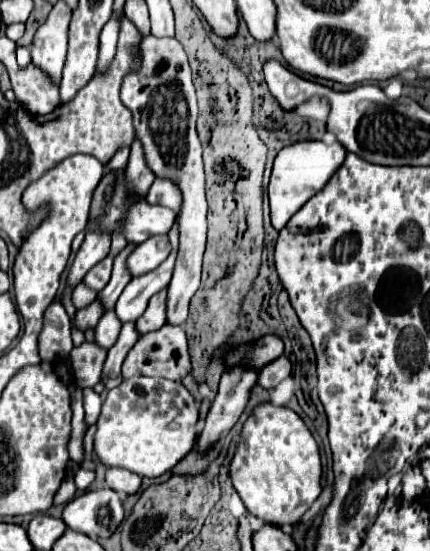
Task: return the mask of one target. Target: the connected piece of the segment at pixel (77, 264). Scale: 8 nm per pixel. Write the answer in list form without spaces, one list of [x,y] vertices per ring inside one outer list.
[[[95,230],[87,232],[85,242],[81,244],[79,252],[75,254],[73,264],[67,270],[67,282],[65,282],[65,286],[67,288],[75,288],[81,282],[81,278],[87,274],[87,270],[93,268],[101,258],[107,256],[109,246],[111,246],[111,238],[109,236],[99,234]]]

